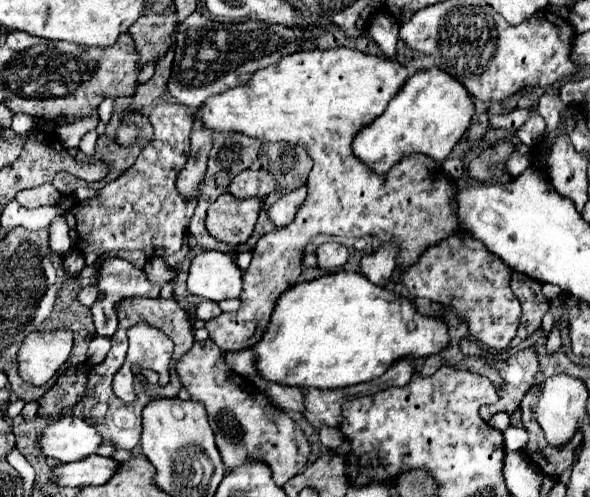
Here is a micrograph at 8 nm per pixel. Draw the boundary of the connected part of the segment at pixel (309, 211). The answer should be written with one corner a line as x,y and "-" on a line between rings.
330,48
330,50
304,50
290,56
284,56
276,66
268,66
264,70
258,70
246,86
230,88
228,92
216,94
202,106
202,122
208,128
214,128
216,132
242,132
252,138
260,138
264,142
290,142
306,146
310,158
314,160
314,168
308,176
308,196
302,208
298,210
292,224
272,230
264,234
252,254
250,268
244,272
244,290
240,296
240,310
234,314
222,314
220,318
212,318
206,322
206,330
210,332
210,338
224,350
244,350
252,348
260,342
264,336
272,310
276,306
278,296
294,286
302,274
302,258
304,258
304,246
312,240
316,234
340,234
346,238
362,238
366,234
378,236
382,242
396,238
400,244
398,254
398,268
408,268
418,260
418,256
432,244
440,242
444,236
450,236
458,228
458,216
456,216
456,194
458,186
454,180
442,170
438,162
424,154
408,156
406,160
400,160
384,178
370,172
362,162
352,156
352,138
356,132
370,124
376,116
380,116
388,102
400,92
404,82
408,80
408,70
404,64
392,58
380,58
366,54
356,48

